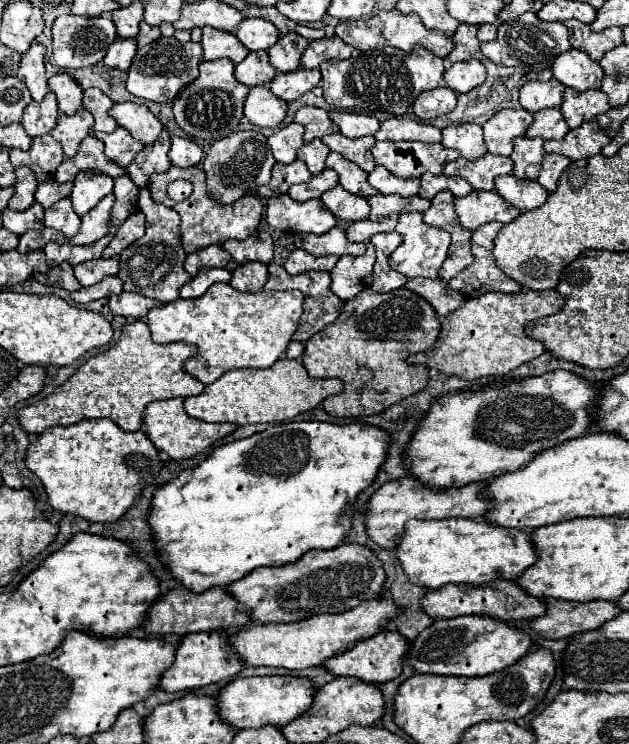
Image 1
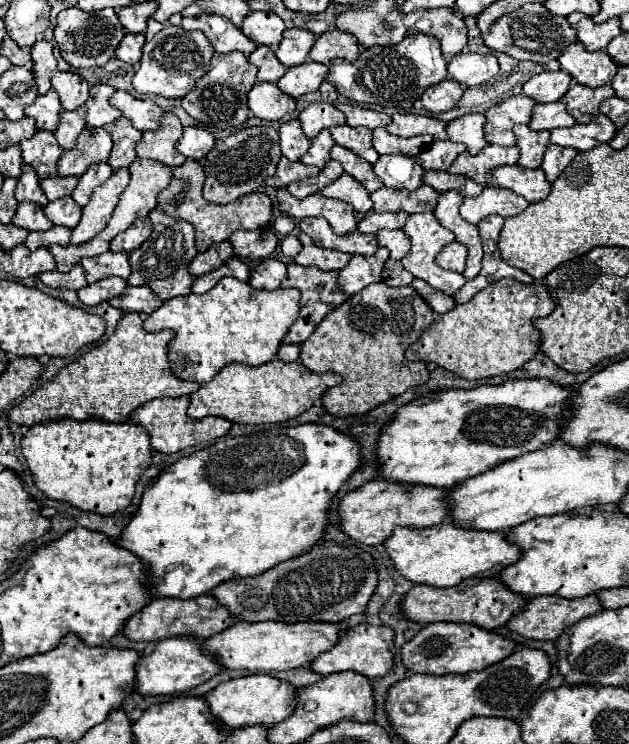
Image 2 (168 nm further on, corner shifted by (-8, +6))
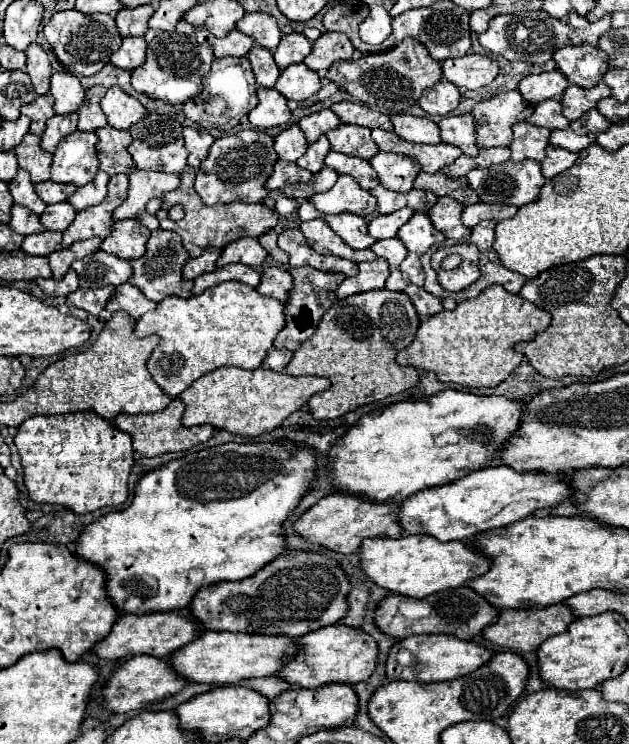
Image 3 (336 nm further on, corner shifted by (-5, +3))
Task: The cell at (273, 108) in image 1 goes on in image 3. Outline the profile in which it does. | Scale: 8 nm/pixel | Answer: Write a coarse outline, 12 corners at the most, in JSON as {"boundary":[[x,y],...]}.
{"boundary":[[258,88],[258,106],[248,114],[260,130],[290,120],[286,98],[274,88]]}

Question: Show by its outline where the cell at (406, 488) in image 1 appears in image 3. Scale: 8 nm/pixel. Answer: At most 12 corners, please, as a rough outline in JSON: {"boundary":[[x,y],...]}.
{"boundary":[[332,492],[292,526],[306,542],[358,552],[400,538],[394,502]]}

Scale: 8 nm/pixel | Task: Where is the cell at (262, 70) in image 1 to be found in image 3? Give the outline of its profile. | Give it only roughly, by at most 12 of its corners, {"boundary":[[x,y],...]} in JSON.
{"boundary":[[254,46],[248,54],[256,82],[274,88],[280,76],[272,52]]}

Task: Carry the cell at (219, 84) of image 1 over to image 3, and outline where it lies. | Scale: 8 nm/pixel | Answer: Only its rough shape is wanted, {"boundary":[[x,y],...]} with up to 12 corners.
{"boundary":[[214,58],[184,114],[232,130],[258,104],[246,58]]}

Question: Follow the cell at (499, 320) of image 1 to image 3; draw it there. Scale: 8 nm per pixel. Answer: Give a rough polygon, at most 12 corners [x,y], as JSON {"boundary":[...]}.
{"boundary":[[488,286],[422,320],[400,366],[494,388],[548,312]]}

